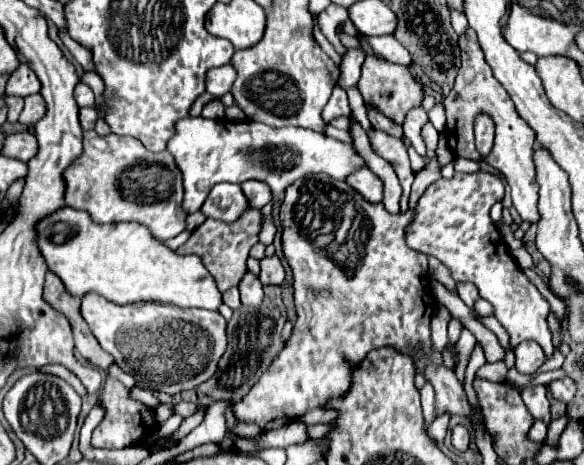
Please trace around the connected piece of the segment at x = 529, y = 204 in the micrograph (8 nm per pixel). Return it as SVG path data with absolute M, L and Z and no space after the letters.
M468 29L460 37L458 43L460 43L460 51L462 51L462 67L458 71L452 91L444 99L448 147L456 157L466 157L466 159L476 161L478 157L476 157L476 147L474 147L472 123L478 113L490 115L496 123L496 141L494 141L492 153L488 157L484 157L484 161L506 177L506 183L512 189L514 207L520 213L520 217L528 223L536 223L536 221L540 221L540 213L536 207L536 203L538 203L536 171L532 169L532 151L534 151L536 137L534 137L532 129L528 129L526 121L516 113L516 107L514 107L512 99L508 97L508 91L494 79L492 71L488 69L488 63L484 61L484 53L478 45L476 33L472 29Z

